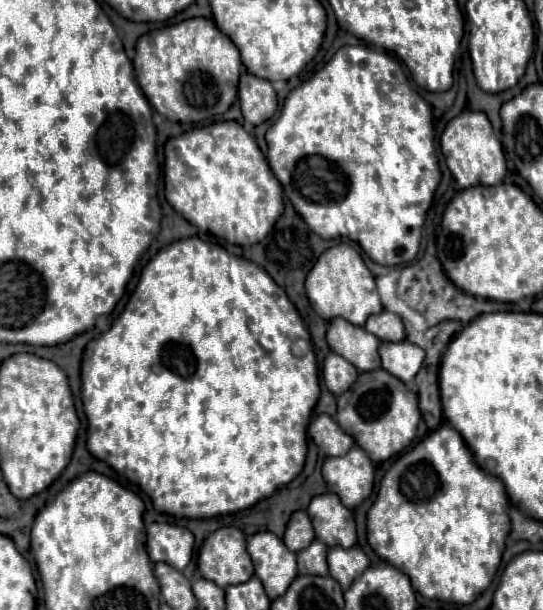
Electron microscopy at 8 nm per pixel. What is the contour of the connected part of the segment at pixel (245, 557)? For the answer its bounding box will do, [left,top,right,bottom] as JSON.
[197,526,253,588]

